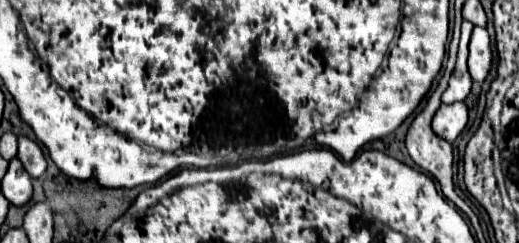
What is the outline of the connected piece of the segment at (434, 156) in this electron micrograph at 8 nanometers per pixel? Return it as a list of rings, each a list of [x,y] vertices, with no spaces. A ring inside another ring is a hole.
[[[448,70],[442,74],[442,78],[440,78],[436,90],[428,96],[426,106],[422,108],[422,112],[418,112],[416,118],[412,120],[412,124],[410,124],[410,128],[408,128],[408,134],[406,134],[406,150],[408,150],[410,158],[412,158],[422,170],[426,170],[426,172],[430,172],[432,176],[436,176],[436,180],[438,180],[440,186],[442,186],[444,196],[446,196],[448,200],[452,200],[452,194],[454,194],[454,192],[448,192],[448,184],[452,184],[452,144],[446,142],[446,140],[442,140],[442,138],[438,138],[438,136],[432,132],[432,128],[430,128],[432,116],[434,116],[434,112],[436,112],[438,106],[440,106],[440,96],[442,96],[442,92],[446,90],[446,80],[448,80]]]

